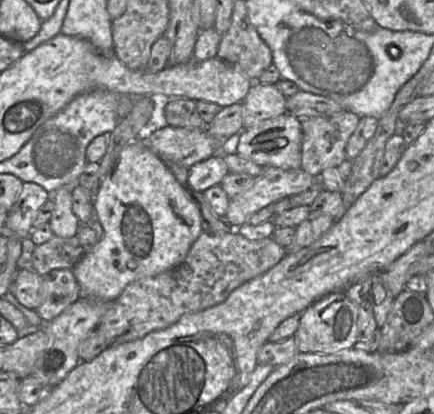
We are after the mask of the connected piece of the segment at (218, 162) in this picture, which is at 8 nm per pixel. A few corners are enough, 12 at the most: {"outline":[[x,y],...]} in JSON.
{"outline":[[222,156],[192,165],[188,185],[202,193],[230,172]]}

